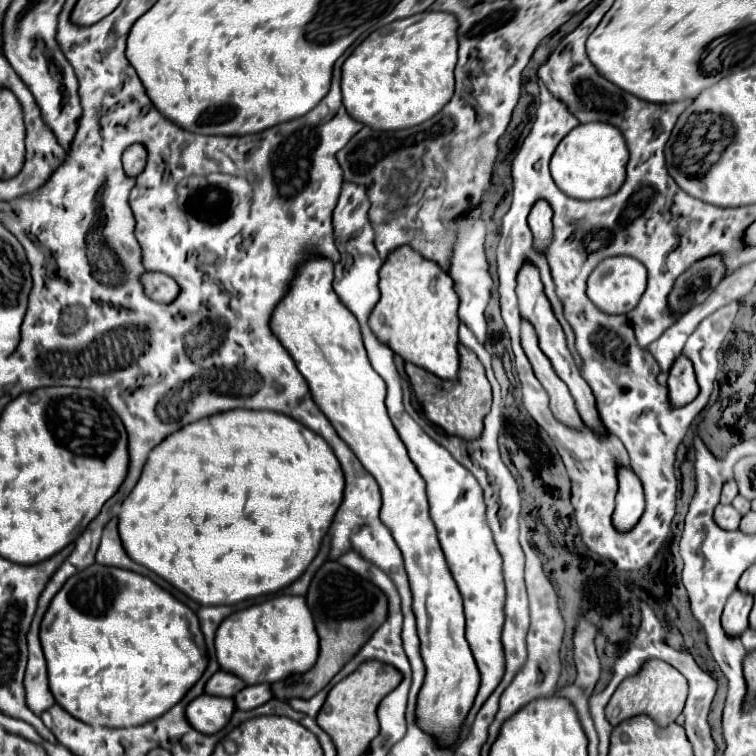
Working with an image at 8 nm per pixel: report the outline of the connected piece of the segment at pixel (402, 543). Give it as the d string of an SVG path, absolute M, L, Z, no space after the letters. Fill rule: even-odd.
M307 260L299 268L289 294L277 304L271 318L271 330L293 356L297 370L307 380L321 412L381 488L381 520L391 530L405 558L421 640L421 658L427 668L425 682L417 696L417 726L433 736L441 748L449 748L459 738L479 690L479 670L465 640L463 600L447 568L435 524L429 516L425 480L411 464L409 454L389 420L385 408L385 382L369 364L357 318L337 300L331 282L333 264L329 260Z

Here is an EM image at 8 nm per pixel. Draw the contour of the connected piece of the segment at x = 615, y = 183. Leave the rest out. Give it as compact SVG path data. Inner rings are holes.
M587 122L573 128L557 146L551 158L551 176L555 184L577 200L597 200L611 196L625 182L625 166L629 160L623 134L607 122Z

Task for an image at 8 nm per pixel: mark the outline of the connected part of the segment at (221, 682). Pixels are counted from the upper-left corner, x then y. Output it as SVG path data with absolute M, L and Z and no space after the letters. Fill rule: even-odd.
M219 670L215 672L207 686L205 686L205 692L211 694L211 696L235 696L241 688L245 688L245 682L239 678L239 676L233 676L231 672L225 672L225 670Z

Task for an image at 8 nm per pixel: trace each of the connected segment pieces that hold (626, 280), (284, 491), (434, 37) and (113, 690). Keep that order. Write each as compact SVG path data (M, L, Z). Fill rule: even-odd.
M613 256L613 258L605 258L589 276L587 280L587 296L589 300L605 314L627 314L631 312L643 292L647 288L647 270L643 268L643 264L631 256Z
M227 410L213 416L207 416L205 420L193 422L183 426L173 436L167 436L153 452L149 454L149 460L143 468L143 474L133 488L133 492L125 498L121 512L119 512L119 536L123 540L125 552L139 562L141 566L149 568L181 592L185 592L189 598L193 598L199 604L205 606L217 606L217 604L235 604L249 598L275 594L285 590L289 584L293 584L313 562L317 556L323 536L329 532L329 526L335 518L335 512L343 500L343 472L339 466L337 456L333 454L331 446L313 430L303 426L301 422L269 410Z
M421 12L369 34L345 60L341 76L343 104L347 112L361 124L377 130L403 130L417 126L435 116L453 96L455 78L453 70L457 64L457 20L447 12Z
M101 564L81 570L63 584L43 616L41 644L55 702L91 726L129 728L163 716L193 688L209 662L199 618L189 606L147 576Z

